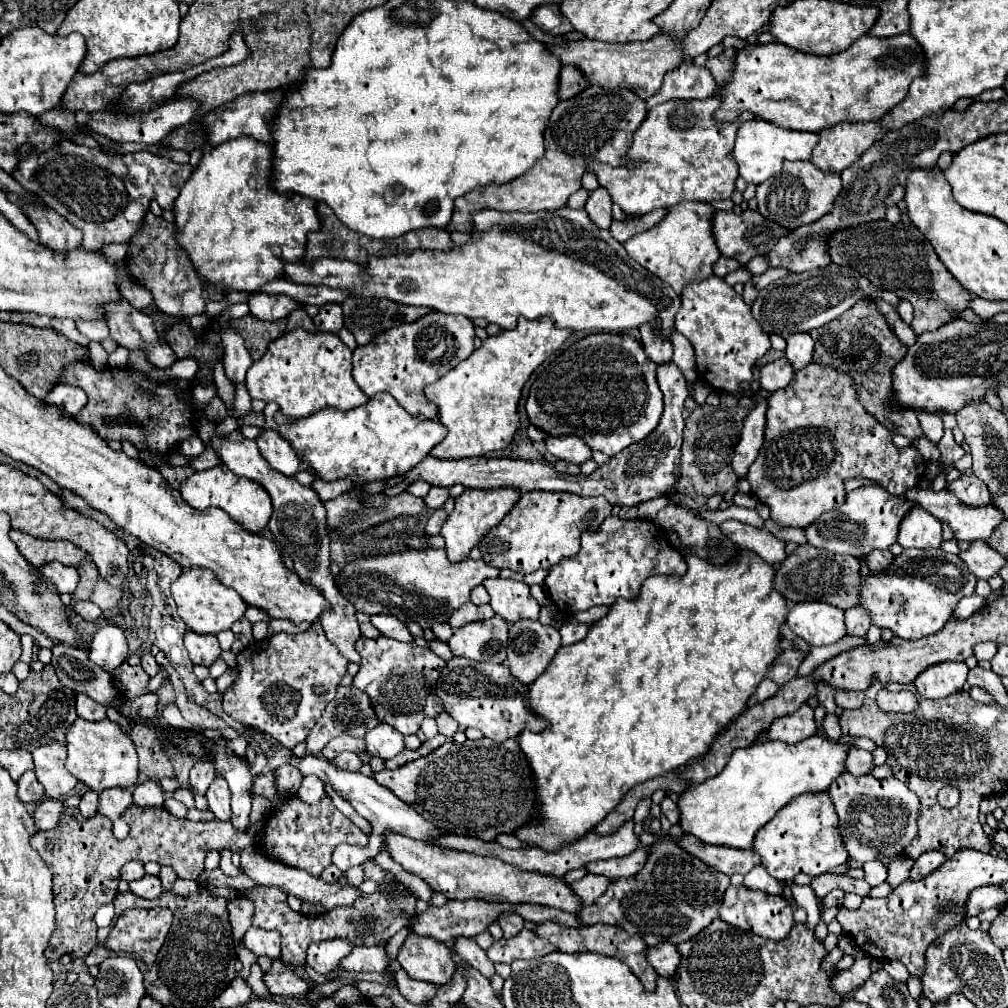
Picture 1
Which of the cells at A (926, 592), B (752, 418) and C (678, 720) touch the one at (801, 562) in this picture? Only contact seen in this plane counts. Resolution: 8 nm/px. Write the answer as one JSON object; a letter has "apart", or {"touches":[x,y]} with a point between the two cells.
{"A":{"touches":[861,591]},"B":"apart","C":{"touches":[776,590]}}

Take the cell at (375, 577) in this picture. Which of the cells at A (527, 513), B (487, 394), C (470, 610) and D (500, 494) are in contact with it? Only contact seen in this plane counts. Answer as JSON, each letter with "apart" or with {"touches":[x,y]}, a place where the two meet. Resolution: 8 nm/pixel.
{"A":{"touches":[491,564]},"B":"apart","C":{"touches":[456,608]},"D":{"touches":[452,559]}}

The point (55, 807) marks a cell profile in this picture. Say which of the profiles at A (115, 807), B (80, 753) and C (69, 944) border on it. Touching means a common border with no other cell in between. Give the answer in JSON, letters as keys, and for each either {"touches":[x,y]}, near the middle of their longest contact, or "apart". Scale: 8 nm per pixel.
{"A":"apart","B":"apart","C":{"touches":[54,826]}}

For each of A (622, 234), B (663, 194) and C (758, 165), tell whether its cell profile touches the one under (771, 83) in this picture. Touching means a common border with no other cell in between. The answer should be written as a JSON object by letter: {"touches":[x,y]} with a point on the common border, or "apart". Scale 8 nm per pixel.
{"A":"apart","B":{"touches":[732,120]},"C":{"touches":[784,127]}}

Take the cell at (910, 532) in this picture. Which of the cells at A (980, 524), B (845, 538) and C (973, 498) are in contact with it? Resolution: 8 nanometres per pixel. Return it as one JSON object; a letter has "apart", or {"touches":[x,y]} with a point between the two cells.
{"A":{"touches":[929,512]},"B":{"touches":[902,521]},"C":"apart"}

